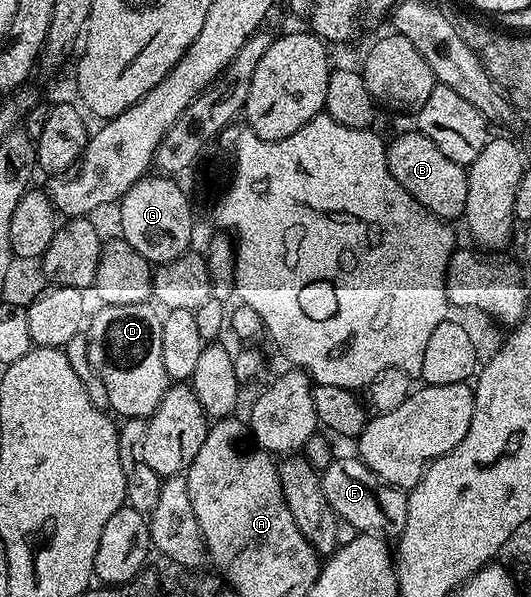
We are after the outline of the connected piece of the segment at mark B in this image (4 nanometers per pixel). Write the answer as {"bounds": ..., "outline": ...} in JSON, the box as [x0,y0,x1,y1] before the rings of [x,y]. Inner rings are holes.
{"bounds":[385,129,469,221],"outline":[[[410,129],[387,143],[385,160],[387,169],[391,169],[391,177],[395,177],[395,181],[399,181],[399,185],[403,185],[403,189],[407,189],[407,193],[431,214],[446,221],[460,220],[464,216],[469,172],[462,164],[451,161],[435,141],[416,129]]]}

